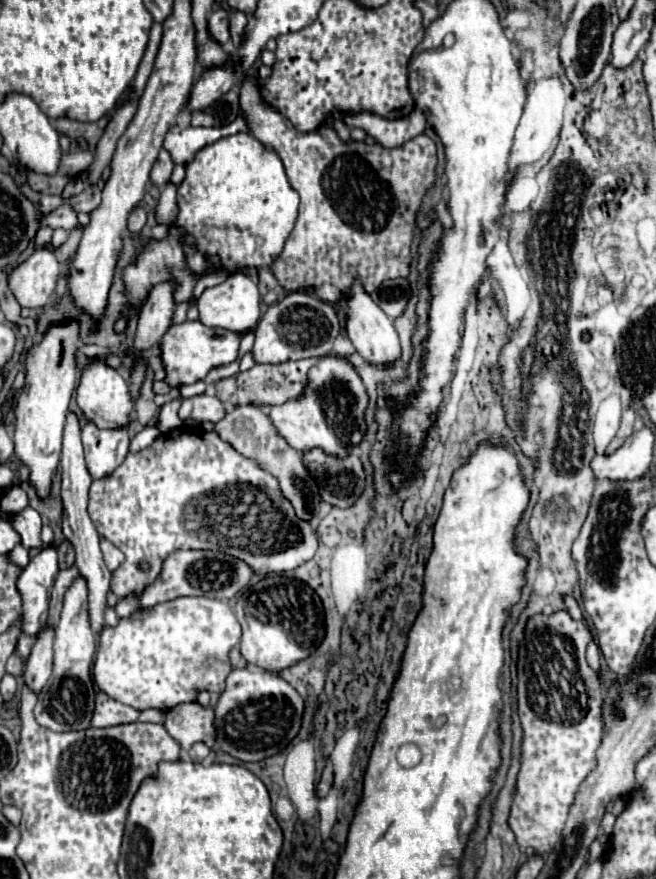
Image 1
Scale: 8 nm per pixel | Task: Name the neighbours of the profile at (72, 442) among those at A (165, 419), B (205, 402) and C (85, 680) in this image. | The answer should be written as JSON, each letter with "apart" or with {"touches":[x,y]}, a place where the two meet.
{"A":"apart","B":"apart","C":{"touches":[86,605]}}

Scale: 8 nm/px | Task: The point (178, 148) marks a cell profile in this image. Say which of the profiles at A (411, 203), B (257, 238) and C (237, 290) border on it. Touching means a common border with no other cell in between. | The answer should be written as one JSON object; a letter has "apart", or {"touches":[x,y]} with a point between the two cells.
{"A":{"touches":[245,122]},"B":{"touches":[214,142]},"C":"apart"}

